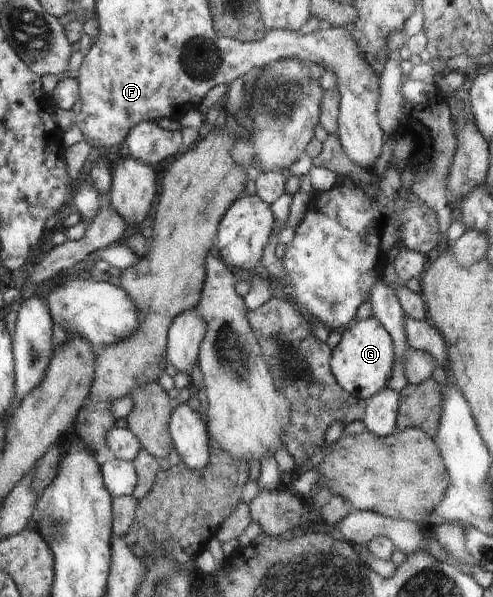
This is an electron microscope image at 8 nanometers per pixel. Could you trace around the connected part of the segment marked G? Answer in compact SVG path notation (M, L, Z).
M376 318L356 321L352 328L344 331L338 346L331 350L329 364L336 383L343 390L353 397L367 401L376 392L387 388L392 378L396 364L392 336Z

